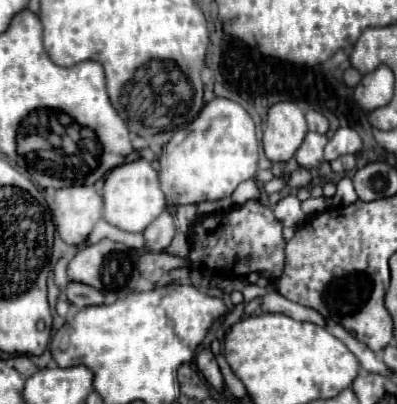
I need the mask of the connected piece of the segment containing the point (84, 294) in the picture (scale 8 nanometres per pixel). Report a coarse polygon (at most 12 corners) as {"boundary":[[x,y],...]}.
{"boundary":[[69,283],[65,295],[79,309],[103,305],[95,287]]}

